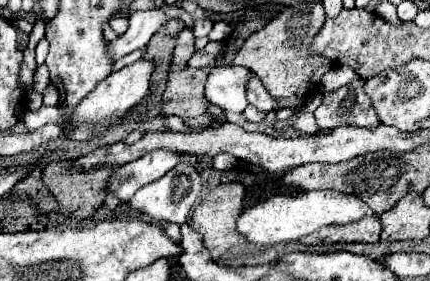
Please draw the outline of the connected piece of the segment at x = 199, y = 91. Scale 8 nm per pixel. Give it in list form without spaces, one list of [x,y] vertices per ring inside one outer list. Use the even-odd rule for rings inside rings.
[[[179,69],[169,73],[167,89],[163,93],[163,115],[179,115],[183,119],[203,115],[209,107],[205,99],[205,69]]]

